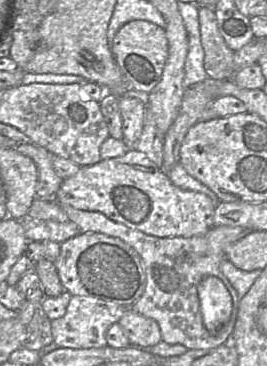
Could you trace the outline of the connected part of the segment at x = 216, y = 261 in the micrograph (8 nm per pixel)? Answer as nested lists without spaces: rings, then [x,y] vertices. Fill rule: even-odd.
[[[62,206],[62,209],[68,220],[78,226],[80,233],[96,232],[119,238],[139,254],[146,275],[146,286],[142,296],[130,308],[158,323],[162,341],[172,345],[181,344],[188,350],[214,349],[230,343],[237,317],[239,296],[222,274],[220,264],[226,258],[227,248],[249,234],[251,230],[224,225],[212,227],[201,236],[161,238],[112,221],[100,212],[78,210],[70,206]],[[208,276],[218,277],[232,298],[231,318],[216,333],[210,333],[203,324],[197,290],[199,283]]]

